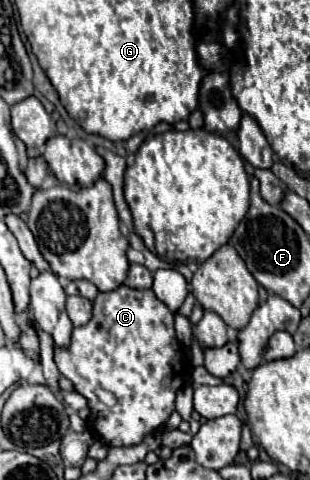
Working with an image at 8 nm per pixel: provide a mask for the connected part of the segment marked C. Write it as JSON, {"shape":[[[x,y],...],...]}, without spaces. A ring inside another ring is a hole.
{"shape":[[[125,284],[117,286],[113,292],[99,292],[93,300],[93,316],[85,326],[75,326],[71,342],[67,346],[55,344],[55,364],[67,380],[71,380],[75,392],[89,400],[89,428],[107,446],[137,446],[147,434],[163,430],[171,412],[175,410],[175,394],[187,380],[189,364],[185,360],[185,350],[177,342],[173,312],[161,302],[153,290],[137,290]],[[103,388],[117,398],[117,404],[107,408],[95,398],[95,390]]]}

